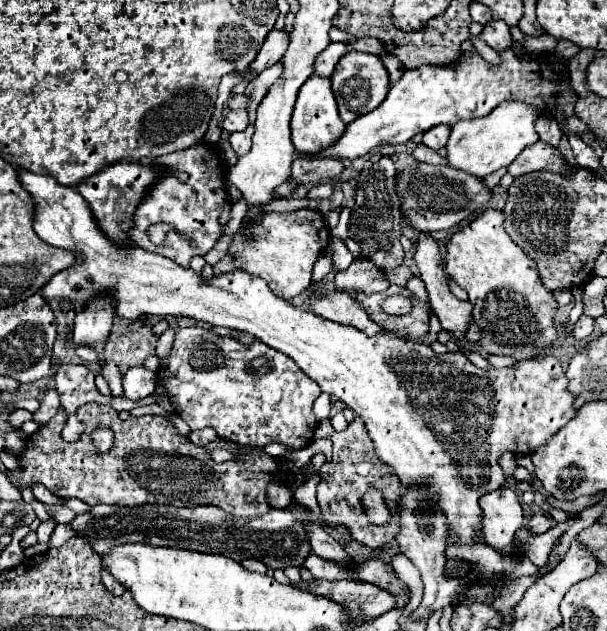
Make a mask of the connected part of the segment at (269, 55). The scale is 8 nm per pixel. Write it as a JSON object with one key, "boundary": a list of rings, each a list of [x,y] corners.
{"boundary":[[[273,30],[273,34],[269,34],[269,38],[261,48],[261,54],[257,54],[257,58],[241,74],[249,74],[249,72],[261,74],[265,68],[279,62],[287,50],[287,44],[289,44],[287,40],[289,40],[289,34],[285,30]]]}

